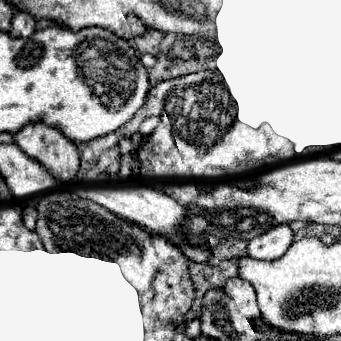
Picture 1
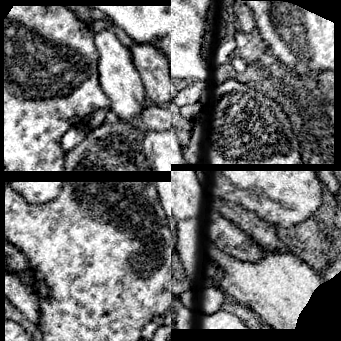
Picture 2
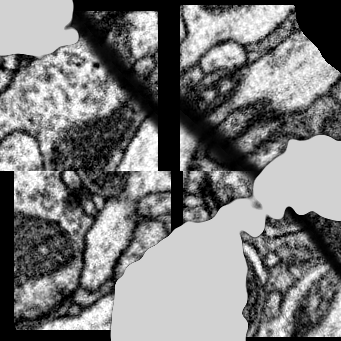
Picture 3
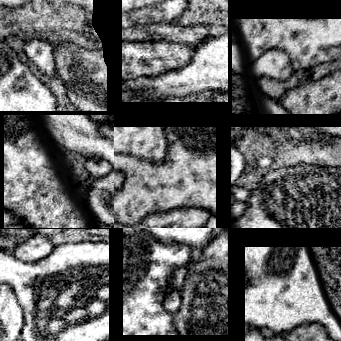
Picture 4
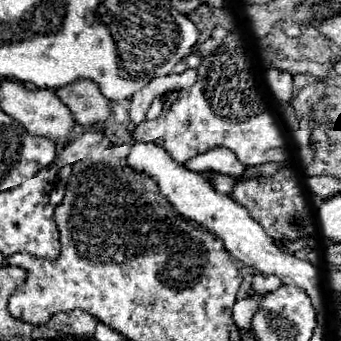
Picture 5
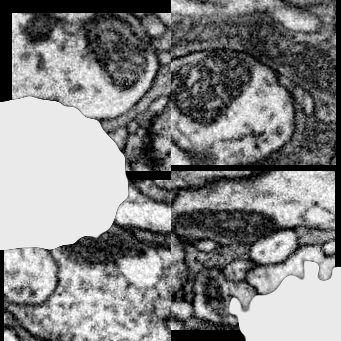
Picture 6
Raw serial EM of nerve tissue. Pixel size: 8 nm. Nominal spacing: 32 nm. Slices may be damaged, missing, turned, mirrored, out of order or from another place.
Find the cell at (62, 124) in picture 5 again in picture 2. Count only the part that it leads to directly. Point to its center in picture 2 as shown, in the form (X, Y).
(120, 80)

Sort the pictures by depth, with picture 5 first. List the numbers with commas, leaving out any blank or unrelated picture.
5, 4, 2, 3, 1, 6

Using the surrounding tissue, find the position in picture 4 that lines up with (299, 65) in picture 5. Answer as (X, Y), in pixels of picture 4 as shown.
(56, 32)

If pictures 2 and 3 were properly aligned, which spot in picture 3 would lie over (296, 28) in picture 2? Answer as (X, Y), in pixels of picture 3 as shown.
(319, 305)

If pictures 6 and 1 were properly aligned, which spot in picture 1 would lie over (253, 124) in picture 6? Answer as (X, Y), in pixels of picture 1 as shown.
(252, 149)

